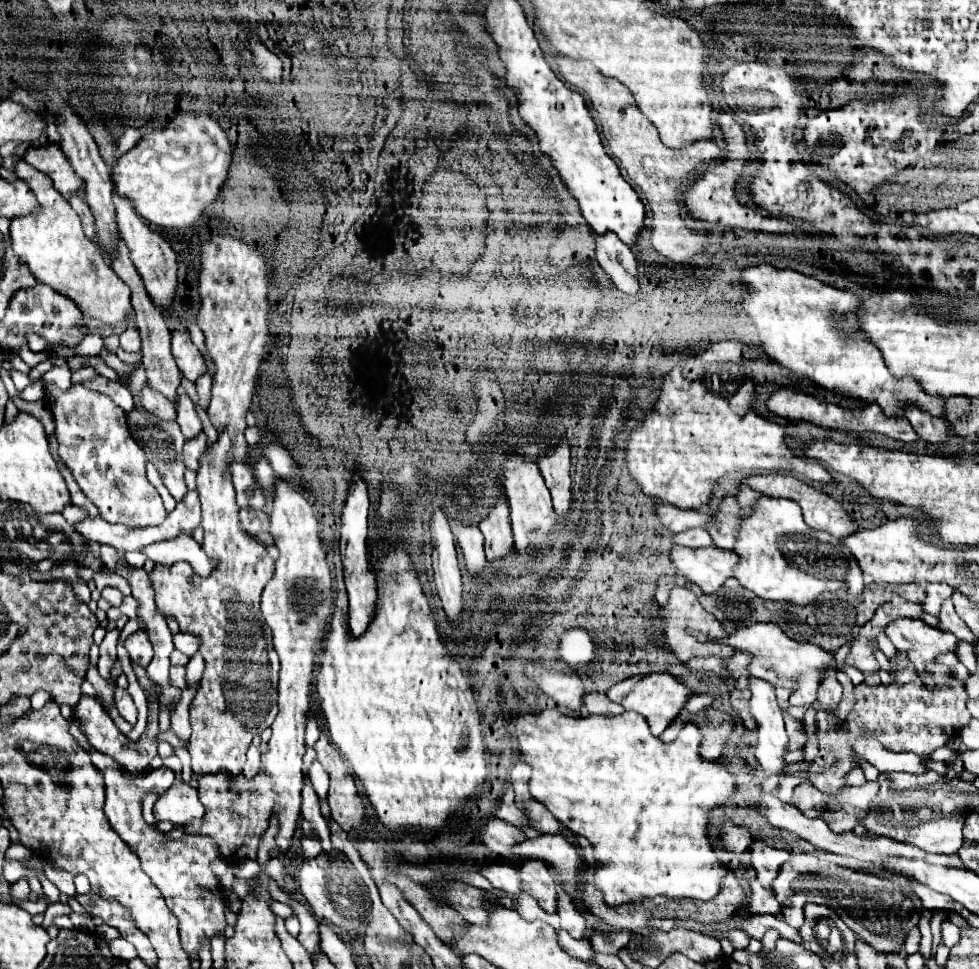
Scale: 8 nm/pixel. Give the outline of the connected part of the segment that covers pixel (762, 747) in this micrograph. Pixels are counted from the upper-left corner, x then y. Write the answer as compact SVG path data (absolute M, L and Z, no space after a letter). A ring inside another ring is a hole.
M749 677L749 681L751 681L751 693L753 693L751 713L759 723L755 757L763 769L771 771L777 777L783 777L787 769L785 753L789 745L789 737L783 725L783 711L777 705L775 691L767 681L757 677Z

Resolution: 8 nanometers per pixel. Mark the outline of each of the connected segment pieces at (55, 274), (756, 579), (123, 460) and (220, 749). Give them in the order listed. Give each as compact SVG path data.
M19 161L15 173L19 179L29 183L41 205L41 211L35 215L31 213L11 219L11 241L19 259L29 265L29 271L37 281L71 297L87 317L101 319L109 325L125 319L131 311L131 291L123 285L123 279L111 269L111 265L99 257L97 243L83 233L79 215L71 209L67 199L55 191L53 181L47 175L39 173L29 163Z
M763 497L759 503L763 503L761 507L757 507L753 511L751 517L745 517L741 527L739 527L739 539L735 543L735 553L739 555L739 565L737 565L737 571L735 571L735 577L739 579L739 583L753 591L755 595L759 595L761 599L771 599L771 601L789 601L793 605L809 605L813 601L817 601L825 591L827 593L835 593L837 587L845 587L845 581L843 579L817 579L813 575L809 575L807 571L799 569L797 565L791 565L789 569L783 565L783 557L781 551L777 549L777 541L779 537L783 537L785 533L811 533L811 529L805 525L803 521L803 515L801 515L801 509L795 501L791 499L773 499L773 497Z
M49 383L45 385L45 403L51 409L55 419L55 437L59 441L59 457L71 469L81 491L99 509L101 517L109 523L121 523L131 529L159 525L167 517L167 511L163 507L161 495L147 481L147 475L145 475L147 457L141 445L135 439L131 439L127 431L125 411L117 407L107 395L101 395L99 391L91 391L83 385L71 385L67 391L61 391L57 385Z
M223 431L219 433L217 441L207 445L201 459L199 459L199 471L197 471L197 493L201 499L201 511L203 521L201 527L204 530L204 538L201 546L208 557L219 555L221 565L215 573L201 579L193 573L191 565L175 563L175 565L155 565L149 579L155 591L155 603L157 611L161 615L171 615L181 631L197 633L201 635L201 647L199 653L205 659L205 671L203 671L203 683L189 707L191 713L191 757L193 757L193 771L195 775L201 775L207 771L207 761L221 763L223 769L227 769L229 777L237 777L241 769L229 769L229 765L241 765L243 753L253 741L255 733L261 733L265 727L273 723L273 715L277 713L277 675L279 675L279 659L273 649L273 637L271 631L257 623L255 617L243 617L241 609L257 609L261 593L271 579L273 573L273 559L267 553L267 547L261 541L255 541L249 533L243 533L239 529L239 505L235 501L235 487L233 487L233 475L229 467L229 453L231 453L231 437Z

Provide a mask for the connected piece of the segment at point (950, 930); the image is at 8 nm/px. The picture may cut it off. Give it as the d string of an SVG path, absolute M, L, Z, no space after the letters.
M950 912L950 916L947 921L942 924L942 940L949 948L957 944L960 939L960 930L954 922L956 916L956 913Z

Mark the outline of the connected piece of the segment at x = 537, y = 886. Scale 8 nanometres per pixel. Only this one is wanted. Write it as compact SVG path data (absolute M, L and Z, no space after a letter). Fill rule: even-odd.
M541 859L523 861L519 867L525 893L535 897L547 913L557 913L557 887L555 879L547 869L547 863Z

